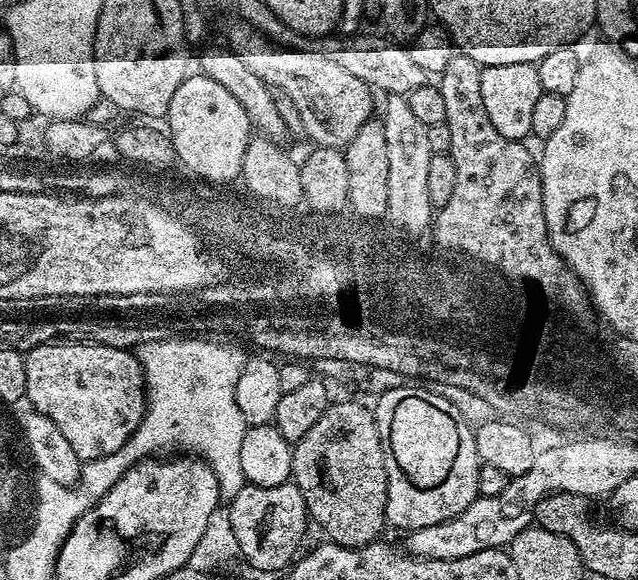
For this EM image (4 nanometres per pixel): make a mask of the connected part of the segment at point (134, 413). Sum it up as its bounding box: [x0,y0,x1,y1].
[24,342,144,462]

